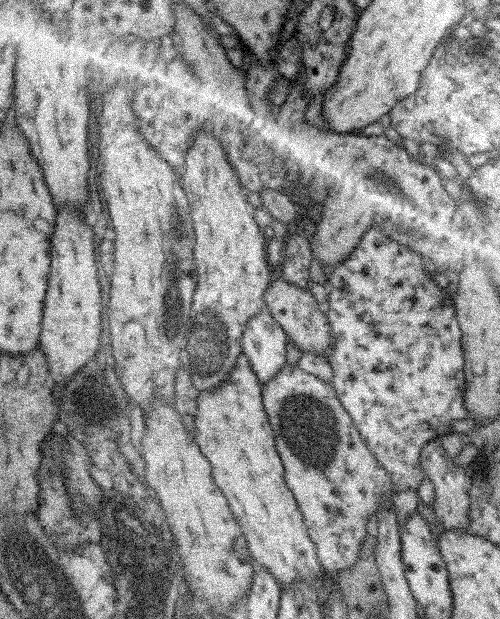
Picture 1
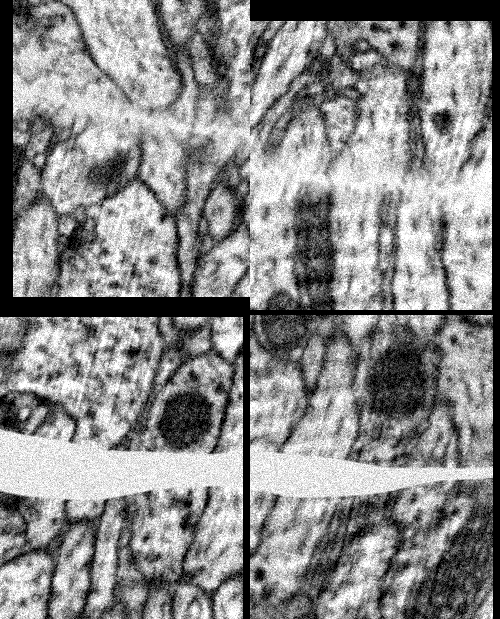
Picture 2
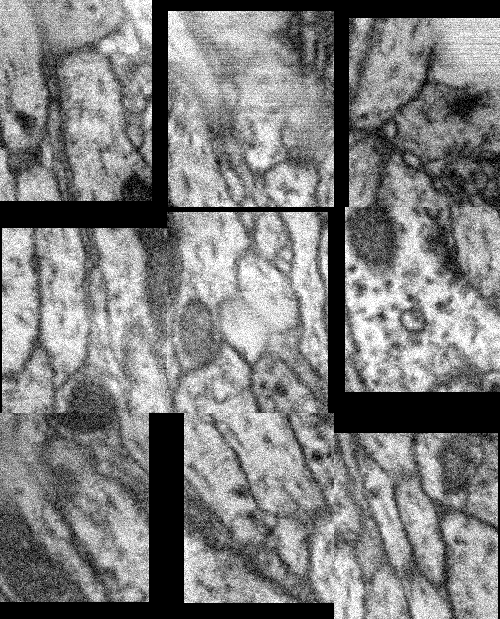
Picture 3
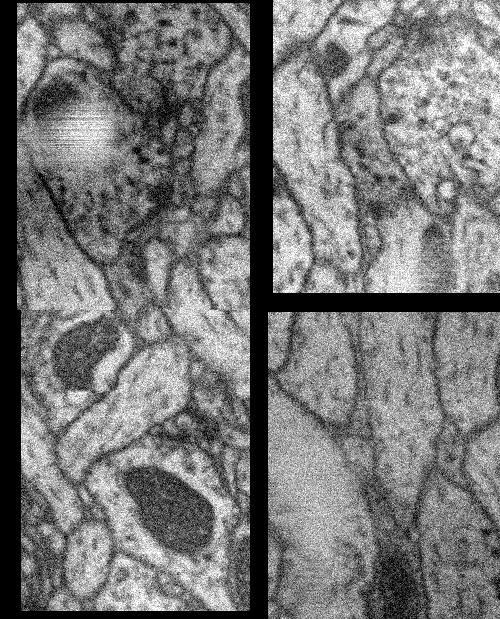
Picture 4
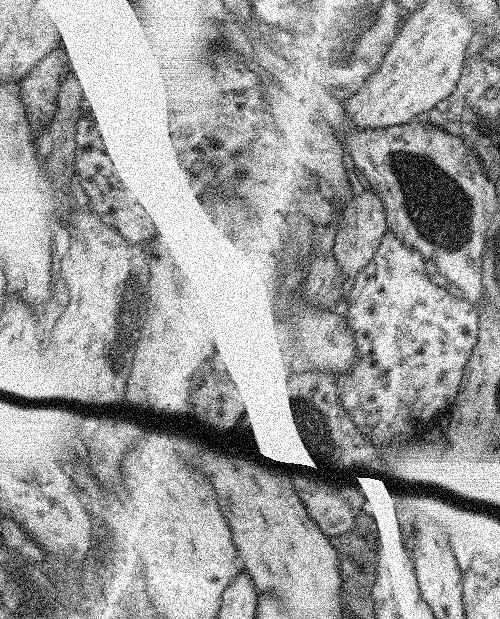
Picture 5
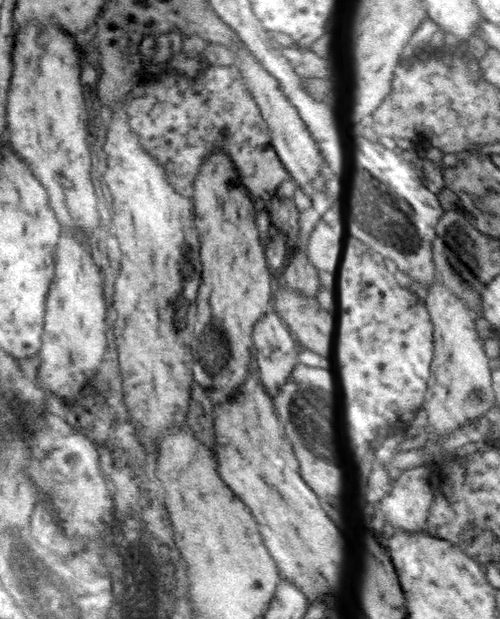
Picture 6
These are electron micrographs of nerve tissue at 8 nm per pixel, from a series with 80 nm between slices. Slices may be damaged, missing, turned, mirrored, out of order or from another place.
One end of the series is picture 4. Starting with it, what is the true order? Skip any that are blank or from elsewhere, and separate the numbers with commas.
4, 5, 6, 1, 2, 3

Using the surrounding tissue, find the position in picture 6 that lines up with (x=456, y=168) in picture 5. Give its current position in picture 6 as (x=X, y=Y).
(x=395, y=176)

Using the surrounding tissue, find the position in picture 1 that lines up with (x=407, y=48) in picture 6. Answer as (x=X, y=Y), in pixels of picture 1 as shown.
(x=434, y=45)

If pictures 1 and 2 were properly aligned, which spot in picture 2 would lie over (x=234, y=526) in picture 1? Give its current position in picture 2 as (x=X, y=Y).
(x=258, y=550)

